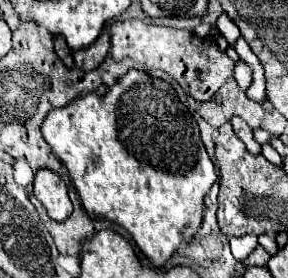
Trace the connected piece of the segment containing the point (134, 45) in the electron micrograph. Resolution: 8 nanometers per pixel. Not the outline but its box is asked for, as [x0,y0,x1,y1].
[111,19,235,101]

